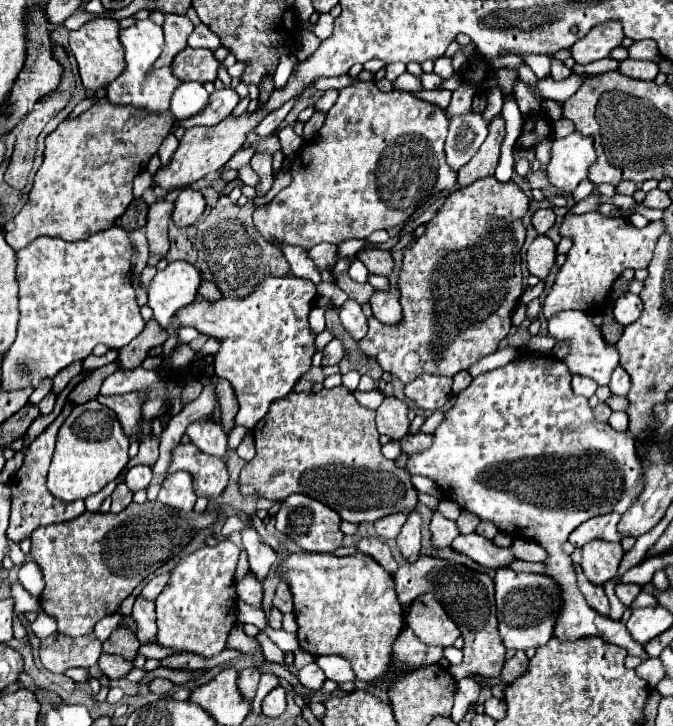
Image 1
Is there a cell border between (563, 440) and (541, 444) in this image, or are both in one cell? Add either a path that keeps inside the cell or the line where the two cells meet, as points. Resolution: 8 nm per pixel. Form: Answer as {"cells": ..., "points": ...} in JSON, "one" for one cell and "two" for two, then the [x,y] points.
{"cells":"one","points":[[562,447],[552,439]]}

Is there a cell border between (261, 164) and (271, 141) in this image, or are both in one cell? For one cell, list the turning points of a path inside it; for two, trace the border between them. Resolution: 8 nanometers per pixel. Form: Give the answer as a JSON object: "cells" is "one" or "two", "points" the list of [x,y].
{"cells":"two","points":[[256,152],[267,151],[269,152],[269,154],[272,155]]}

